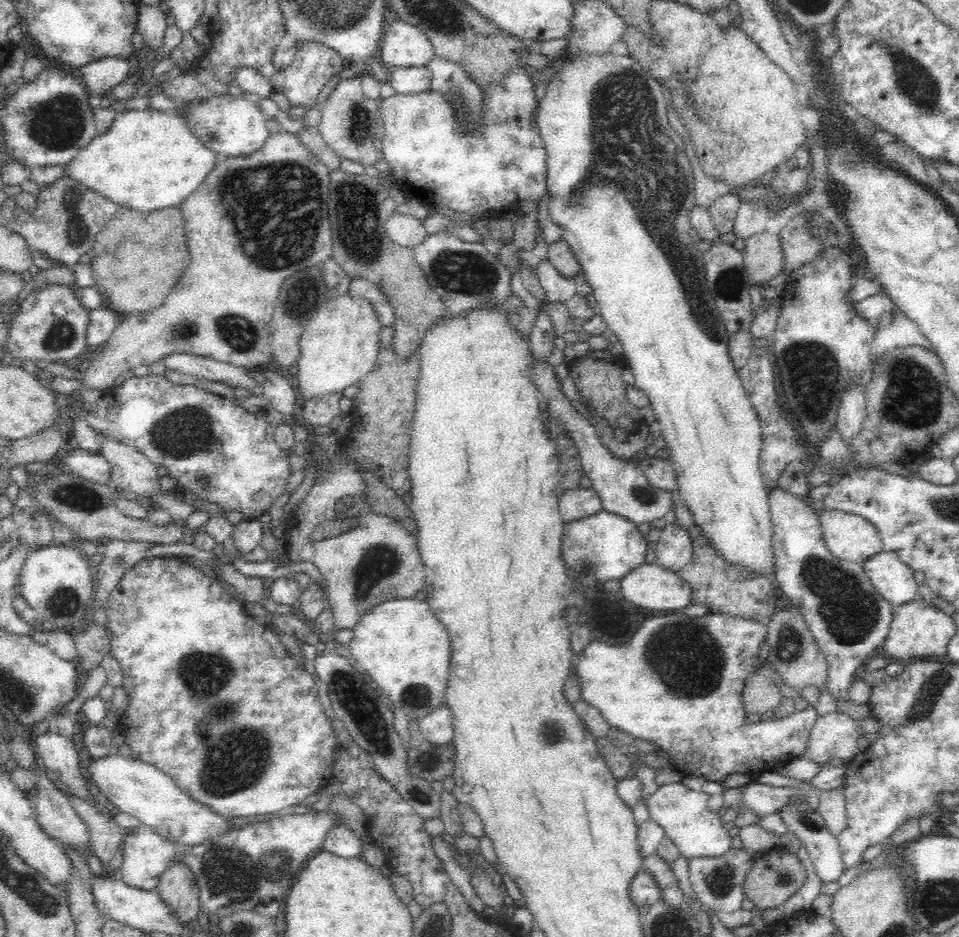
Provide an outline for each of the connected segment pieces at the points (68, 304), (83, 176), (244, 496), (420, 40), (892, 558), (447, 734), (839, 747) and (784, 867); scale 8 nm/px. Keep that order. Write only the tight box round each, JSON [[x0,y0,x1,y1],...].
[[4,284,90,365],[64,107,221,210],[84,372,293,518],[381,18,436,67],[862,550,918,605],[418,705,454,746],[802,711,862,765],[743,845,807,911]]

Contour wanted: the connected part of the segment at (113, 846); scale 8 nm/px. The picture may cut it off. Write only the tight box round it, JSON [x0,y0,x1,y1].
[69,795,131,865]

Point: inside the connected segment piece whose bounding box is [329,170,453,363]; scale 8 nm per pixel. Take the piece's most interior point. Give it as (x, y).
(360, 206)

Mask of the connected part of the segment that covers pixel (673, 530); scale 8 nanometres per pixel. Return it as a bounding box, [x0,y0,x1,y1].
[654,522,693,572]

